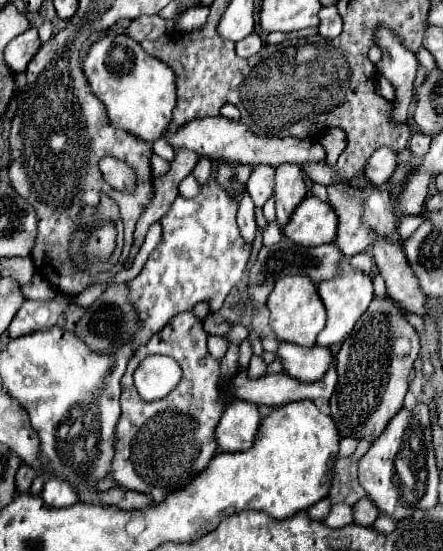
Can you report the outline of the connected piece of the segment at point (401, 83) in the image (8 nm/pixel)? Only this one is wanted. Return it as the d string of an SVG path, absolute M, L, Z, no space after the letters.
M378 30L378 46L382 48L382 62L378 64L378 70L382 76L394 84L396 98L392 102L390 122L392 124L406 124L408 120L408 106L412 102L412 86L418 70L418 62L414 52L402 46L400 38L392 32Z

